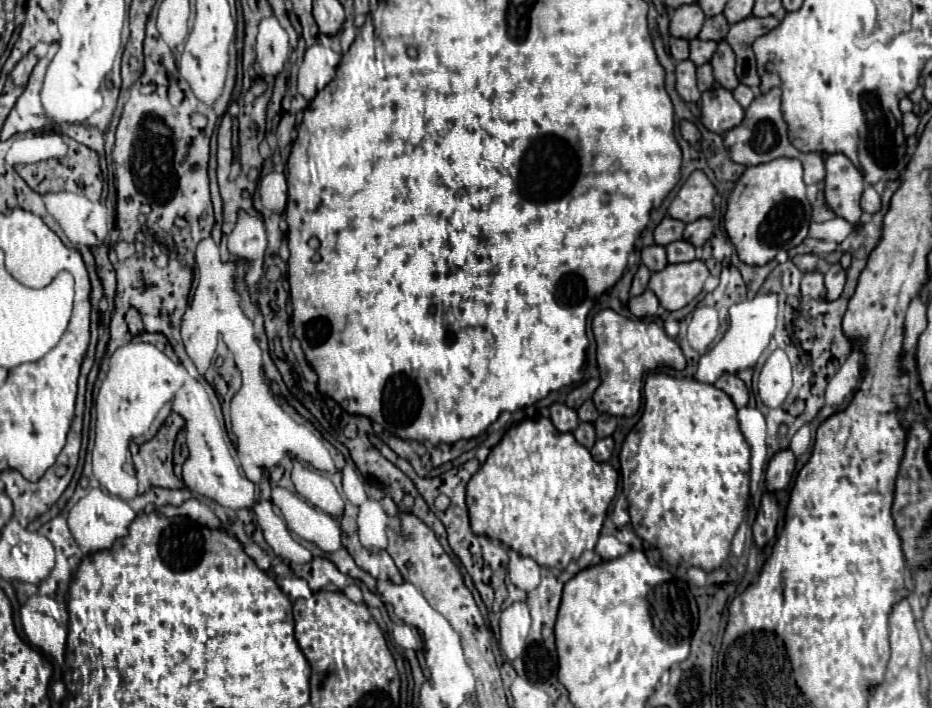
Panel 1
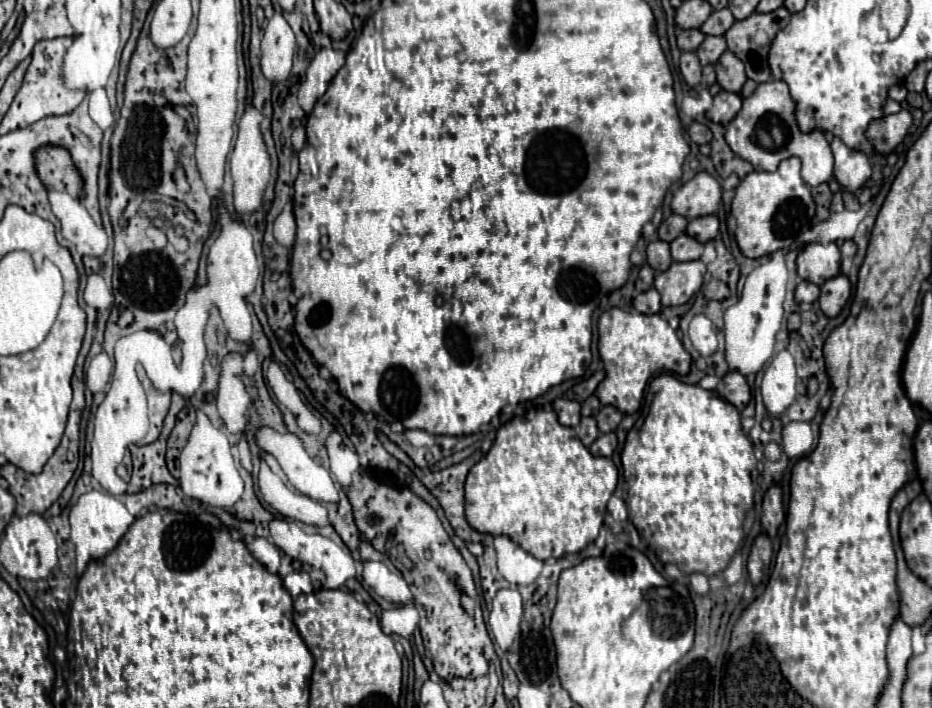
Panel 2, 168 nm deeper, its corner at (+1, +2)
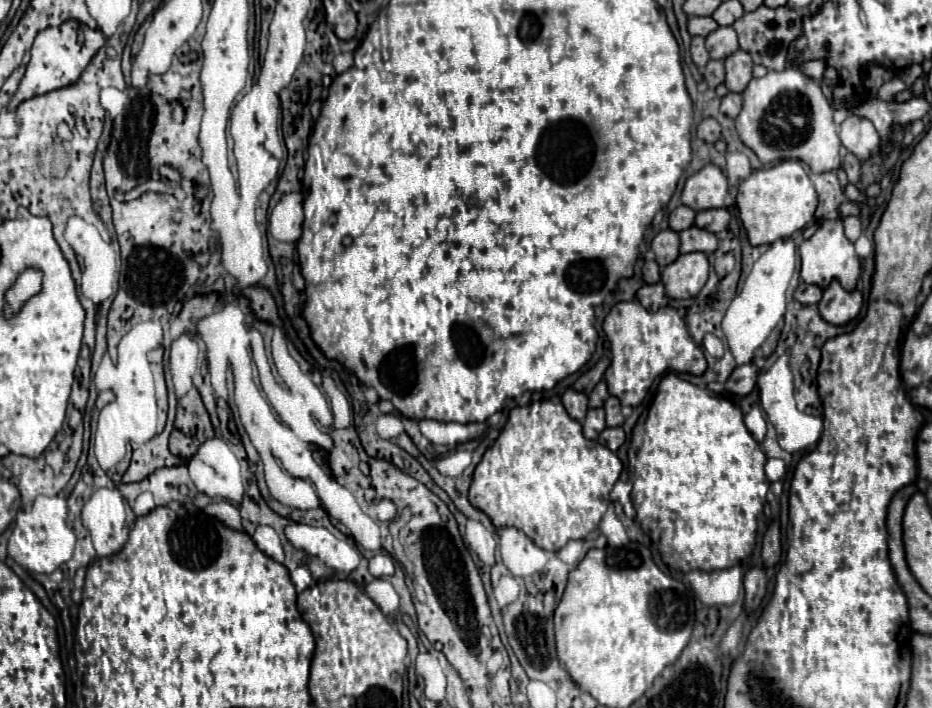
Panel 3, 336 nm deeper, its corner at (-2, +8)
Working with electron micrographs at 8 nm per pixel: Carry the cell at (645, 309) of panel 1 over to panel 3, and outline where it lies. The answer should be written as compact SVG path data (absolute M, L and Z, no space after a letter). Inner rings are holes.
M645 284L639 288L637 292L637 300L641 302L643 308L647 308L649 312L657 312L661 308L661 304L665 302L665 288L663 284Z

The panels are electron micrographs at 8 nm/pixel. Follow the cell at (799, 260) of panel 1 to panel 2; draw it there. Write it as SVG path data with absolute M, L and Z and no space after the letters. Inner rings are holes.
M836 242L806 244L796 258L796 266L802 280L822 286L828 278L840 274L840 248Z

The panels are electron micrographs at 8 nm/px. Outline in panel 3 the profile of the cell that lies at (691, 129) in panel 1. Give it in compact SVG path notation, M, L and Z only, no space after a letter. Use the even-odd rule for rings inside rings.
M703 118L701 124L697 126L697 136L709 144L717 142L721 138L721 126L715 118Z

